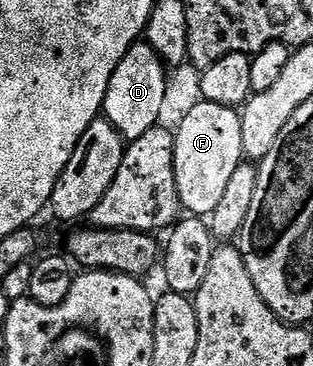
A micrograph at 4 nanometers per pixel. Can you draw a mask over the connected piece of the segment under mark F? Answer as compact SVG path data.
M201 102L190 110L179 126L173 141L175 182L179 190L181 207L194 217L205 218L213 213L223 199L223 190L231 174L242 164L243 130L238 109Z

